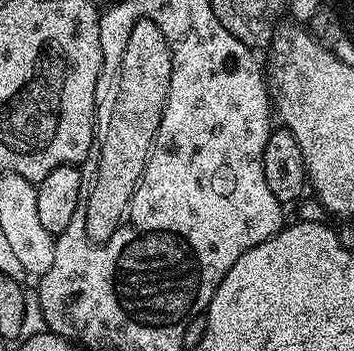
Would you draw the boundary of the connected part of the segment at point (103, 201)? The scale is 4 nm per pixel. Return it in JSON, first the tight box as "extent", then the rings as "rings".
{"extent":[82,17,172,246],"rings":[[[145,17],[134,23],[130,39],[126,39],[118,69],[120,90],[116,93],[108,126],[105,129],[103,126],[98,141],[100,158],[96,161],[96,186],[87,190],[82,205],[86,215],[86,235],[95,246],[105,245],[114,231],[118,231],[118,227],[124,224],[128,205],[136,194],[136,188],[140,186],[144,169],[148,166],[148,154],[152,152],[156,132],[164,118],[172,78],[172,52],[158,23]]]}

